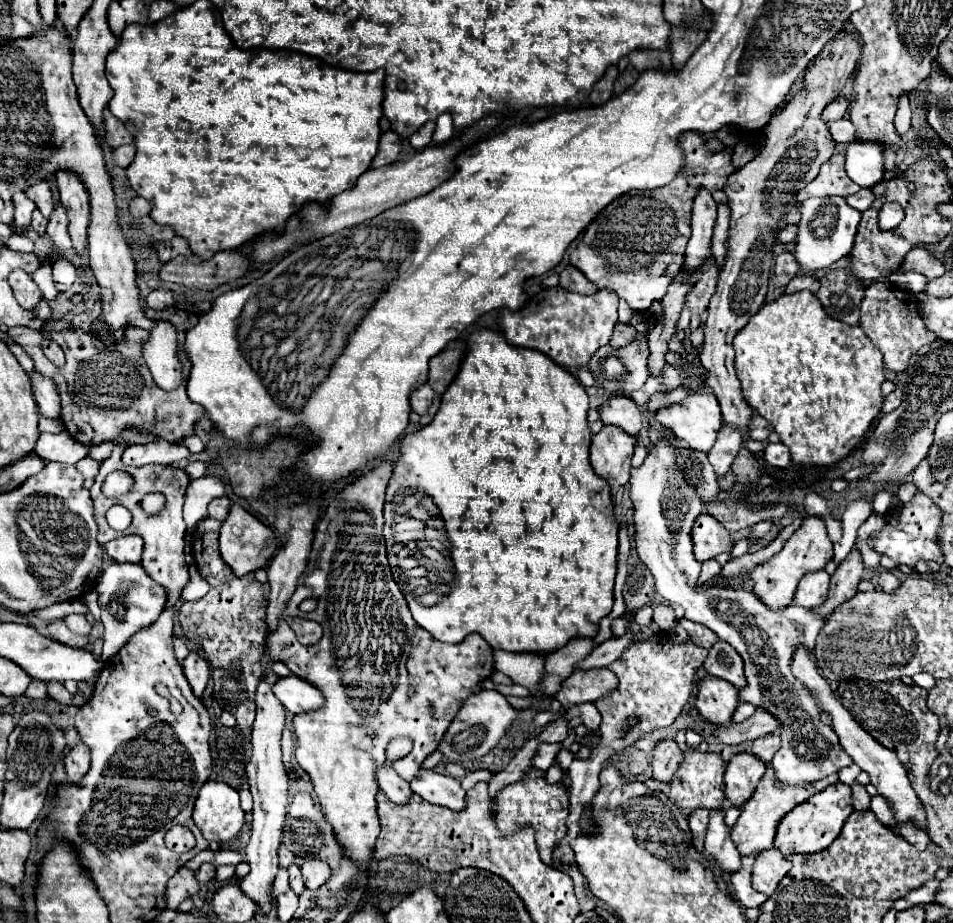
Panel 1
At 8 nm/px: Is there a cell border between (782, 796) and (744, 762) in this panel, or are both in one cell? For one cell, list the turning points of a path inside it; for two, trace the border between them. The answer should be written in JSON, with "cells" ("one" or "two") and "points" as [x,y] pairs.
{"cells":"two","points":[[741,808],[755,792],[757,783],[767,772],[769,765]]}

